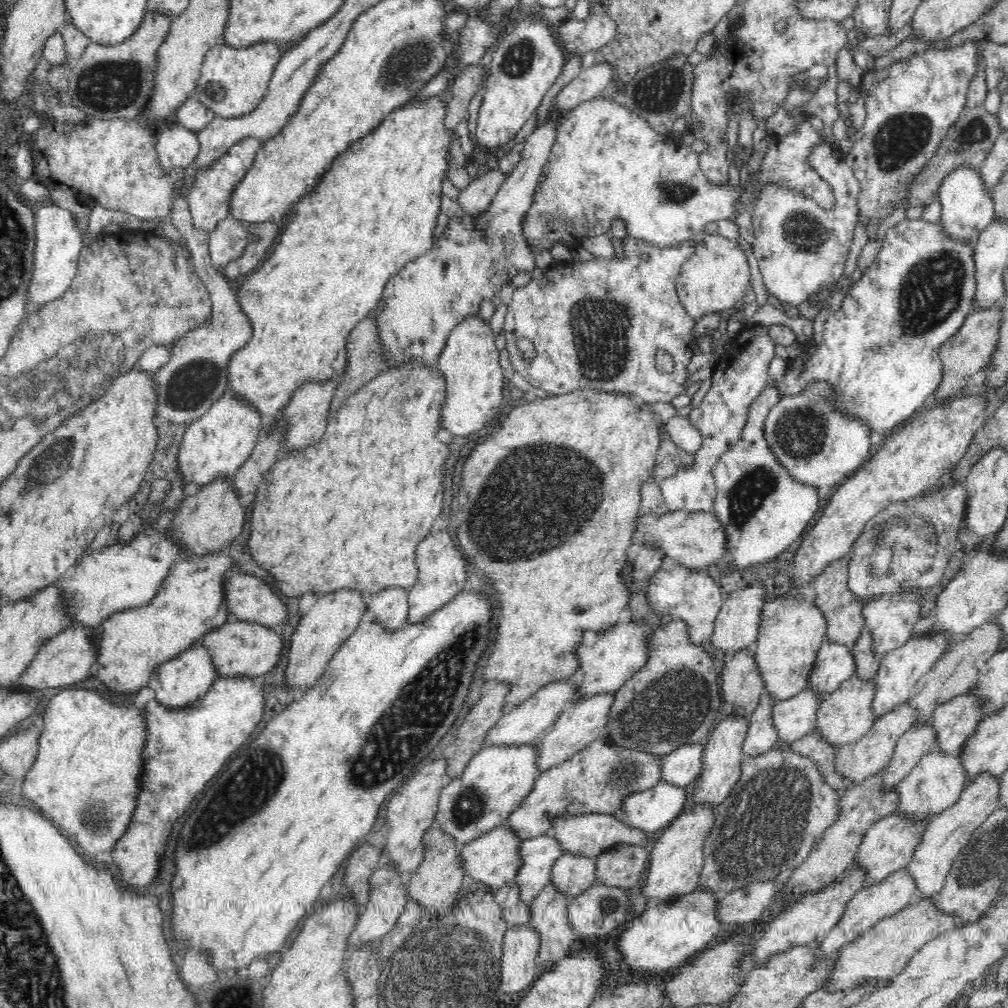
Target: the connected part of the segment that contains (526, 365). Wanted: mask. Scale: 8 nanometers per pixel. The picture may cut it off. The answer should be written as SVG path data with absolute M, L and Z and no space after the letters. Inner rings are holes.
M625 236L620 240L620 247L623 254L615 251L612 258L597 256L586 261L552 264L543 278L526 279L522 288L513 290L503 323L505 344L514 370L540 394L565 395L577 389L592 389L627 393L651 405L658 402L672 404L678 395L686 394L692 376L687 368L697 350L693 331L698 319L689 316L681 306L675 280L685 260L695 251L696 242L688 239L676 247L658 248L641 238ZM645 253L648 259L644 259ZM522 338L528 338L534 345L536 355L531 361L522 356L516 345ZM658 352L670 354L674 361L672 372L658 371Z

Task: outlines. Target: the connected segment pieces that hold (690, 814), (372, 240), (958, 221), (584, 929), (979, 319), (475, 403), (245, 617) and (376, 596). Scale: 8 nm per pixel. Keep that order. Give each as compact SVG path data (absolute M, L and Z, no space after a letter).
M696 806L685 811L674 819L664 833L656 839L654 850L650 856L646 886L642 894L648 900L656 902L671 902L688 895L699 887L699 874L703 868L703 844L711 832L715 820L715 806Z
M438 95L427 97L425 100L412 100L404 107L394 109L388 113L386 118L365 137L354 141L346 150L340 153L332 162L331 167L322 176L314 188L314 192L303 199L295 206L294 218L283 226L284 232L280 233L280 240L276 248L272 250L270 257L260 268L254 268L254 274L248 276L248 280L240 282L238 288L238 303L241 310L249 316L250 327L252 328L251 339L238 349L229 360L227 372L230 372L230 390L238 396L250 400L262 417L278 417L281 411L289 403L293 392L303 384L316 380L337 379L346 370L349 354L347 342L351 332L366 315L376 309L382 296L386 283L409 262L416 260L425 252L428 252L436 241L435 228L441 213L442 182L447 177L447 171L451 161L450 147L454 139L452 135L454 128L446 128L445 116L447 110L445 97Z
M958 166L943 178L939 186L939 198L942 203L943 230L957 242L976 242L980 232L995 219L991 188L985 185L981 172L971 166Z
M593 884L568 905L570 924L580 937L608 936L628 922L630 913L626 889L605 884Z
M975 306L975 310L966 317L964 324L938 352L942 367L942 380L935 390L937 400L946 402L947 397L954 395L967 384L968 379L976 374L989 361L999 340L1001 327L1001 308L997 306Z
M466 316L450 332L444 350L436 361L439 372L445 378L445 399L441 406L442 429L450 430L455 438L464 438L482 430L488 421L496 419L496 412L502 405L506 385L495 337L488 320L480 316Z
M233 573L225 580L226 607L234 620L281 628L289 619L288 607L271 584L254 574Z
M386 586L365 596L368 613L388 630L404 627L409 611L408 588Z

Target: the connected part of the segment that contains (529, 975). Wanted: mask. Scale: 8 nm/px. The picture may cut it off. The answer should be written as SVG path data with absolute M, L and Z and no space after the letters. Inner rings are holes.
M530 924L512 925L506 930L501 958L500 988L518 992L535 980L536 956L541 938Z

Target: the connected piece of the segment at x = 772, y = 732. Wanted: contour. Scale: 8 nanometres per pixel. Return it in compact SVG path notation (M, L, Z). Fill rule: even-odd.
M763 693L758 707L749 715L749 727L743 742L743 754L762 754L781 744L778 731L773 723L774 706L778 698Z

